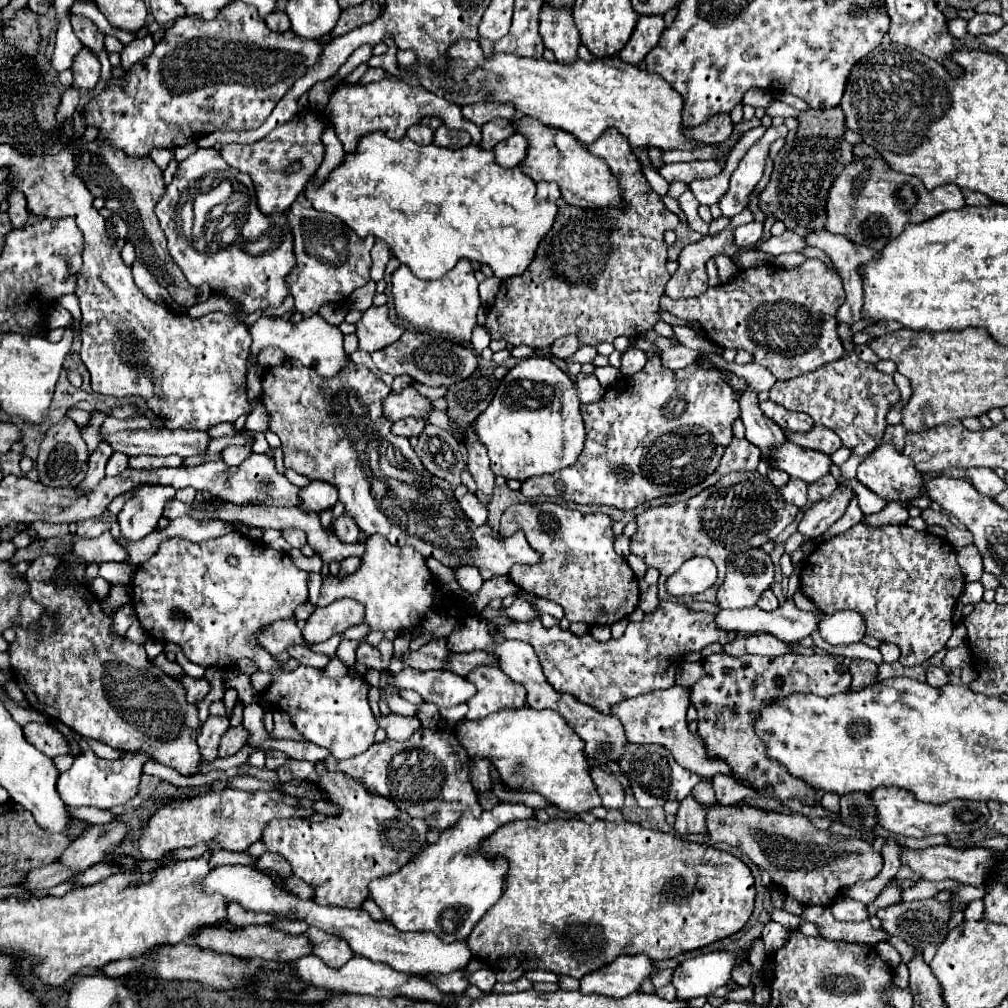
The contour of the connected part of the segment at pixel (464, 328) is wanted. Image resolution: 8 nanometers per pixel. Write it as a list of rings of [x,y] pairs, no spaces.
[[[468,259],[458,261],[456,267],[442,279],[422,281],[412,275],[406,265],[400,265],[392,273],[392,295],[396,315],[418,329],[430,329],[446,333],[454,341],[470,341],[472,329],[476,327],[476,313],[480,309],[478,281],[474,279],[474,267]]]

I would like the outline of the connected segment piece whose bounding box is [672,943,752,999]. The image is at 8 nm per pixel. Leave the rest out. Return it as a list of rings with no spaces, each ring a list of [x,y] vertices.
[[[752,943],[736,951],[714,951],[684,961],[680,967],[676,967],[672,977],[672,985],[676,987],[678,997],[706,997],[716,987],[726,985],[732,979],[734,967],[748,959],[750,949]]]

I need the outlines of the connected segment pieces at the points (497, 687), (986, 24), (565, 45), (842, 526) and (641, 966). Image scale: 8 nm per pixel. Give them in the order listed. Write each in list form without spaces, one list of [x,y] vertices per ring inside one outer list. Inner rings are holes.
[[[476,667],[466,675],[466,679],[478,689],[476,695],[466,701],[468,719],[482,719],[502,709],[518,709],[526,705],[524,685],[504,677],[504,673],[500,673],[496,667]]]
[[[976,15],[974,19],[968,21],[968,33],[974,37],[980,35],[990,35],[996,33],[996,29],[1000,29],[1004,25],[1000,15]]]
[[[544,1],[540,9],[540,35],[544,45],[554,51],[558,61],[570,63],[578,59],[576,49],[580,45],[580,37],[570,9],[552,7],[548,1]]]
[[[857,497],[850,501],[844,515],[836,521],[822,536],[823,540],[831,539],[832,537],[848,530],[862,520],[863,513],[861,512]]]
[[[646,955],[618,957],[612,965],[588,973],[580,979],[580,991],[584,995],[604,995],[612,999],[628,997],[638,991],[642,981],[654,973],[654,961]]]

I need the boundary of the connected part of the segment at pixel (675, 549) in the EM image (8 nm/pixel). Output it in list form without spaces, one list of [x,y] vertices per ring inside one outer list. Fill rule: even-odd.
[[[728,473],[710,489],[698,493],[692,499],[678,501],[674,505],[650,507],[636,517],[638,533],[632,537],[632,553],[642,557],[648,567],[660,571],[658,581],[658,599],[679,603],[694,601],[712,601],[716,603],[716,587],[724,581],[724,561],[728,553],[740,549],[760,547],[768,541],[774,541],[786,525],[794,521],[798,507],[784,501],[780,491],[760,473]],[[690,557],[708,557],[718,567],[716,583],[698,595],[682,595],[680,598],[666,591],[668,577],[680,569],[680,565]]]

